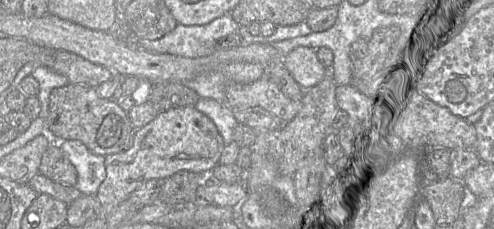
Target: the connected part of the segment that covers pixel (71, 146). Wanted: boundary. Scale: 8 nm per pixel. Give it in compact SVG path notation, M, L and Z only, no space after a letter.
M54 140L67 154L78 174L76 188L85 195L97 195L106 177L105 156L90 151L78 140Z

